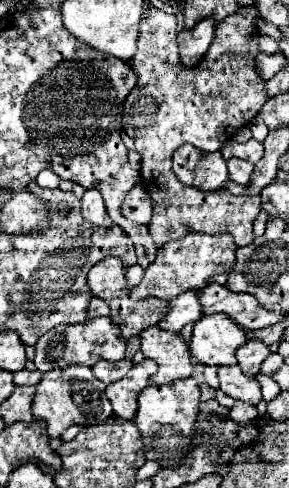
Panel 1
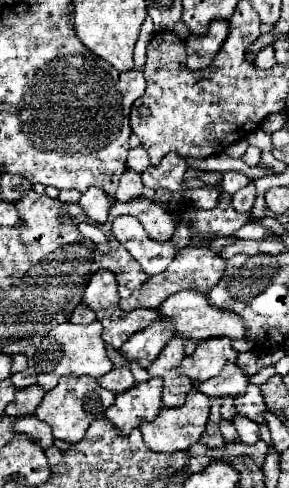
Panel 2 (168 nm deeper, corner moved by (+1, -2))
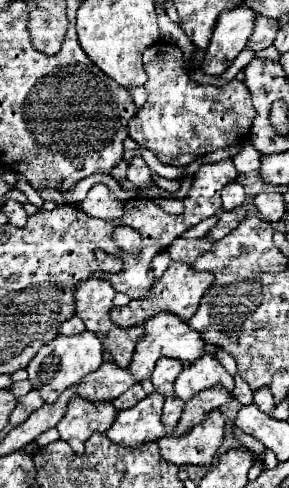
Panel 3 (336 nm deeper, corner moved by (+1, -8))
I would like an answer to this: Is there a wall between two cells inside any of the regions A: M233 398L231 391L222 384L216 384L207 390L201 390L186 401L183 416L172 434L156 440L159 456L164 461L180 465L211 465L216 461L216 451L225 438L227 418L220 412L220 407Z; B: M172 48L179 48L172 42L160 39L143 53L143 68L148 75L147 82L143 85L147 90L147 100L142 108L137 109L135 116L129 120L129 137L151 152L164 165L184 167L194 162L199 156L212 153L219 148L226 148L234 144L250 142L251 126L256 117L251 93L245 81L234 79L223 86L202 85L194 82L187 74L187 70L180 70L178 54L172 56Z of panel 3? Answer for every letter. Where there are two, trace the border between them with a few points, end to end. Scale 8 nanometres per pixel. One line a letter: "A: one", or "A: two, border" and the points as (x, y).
A: two, border (218, 409), (211, 409), (201, 421), (195, 423), (182, 433), (172, 434)
B: one

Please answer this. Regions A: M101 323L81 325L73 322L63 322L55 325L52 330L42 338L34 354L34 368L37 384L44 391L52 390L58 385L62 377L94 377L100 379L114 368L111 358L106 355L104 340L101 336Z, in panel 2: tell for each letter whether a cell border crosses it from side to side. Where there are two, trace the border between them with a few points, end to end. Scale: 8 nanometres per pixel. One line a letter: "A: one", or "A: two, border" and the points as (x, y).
A: one

